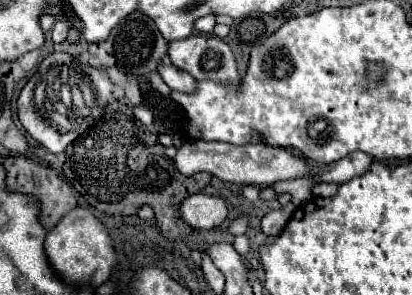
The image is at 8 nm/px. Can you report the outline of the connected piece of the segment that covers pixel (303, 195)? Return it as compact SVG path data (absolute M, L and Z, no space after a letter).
M299 179L299 181L277 181L273 185L275 193L281 195L281 193L291 193L293 197L293 203L295 205L301 205L303 201L307 201L311 197L311 187L315 185L317 181L311 181L311 179Z

